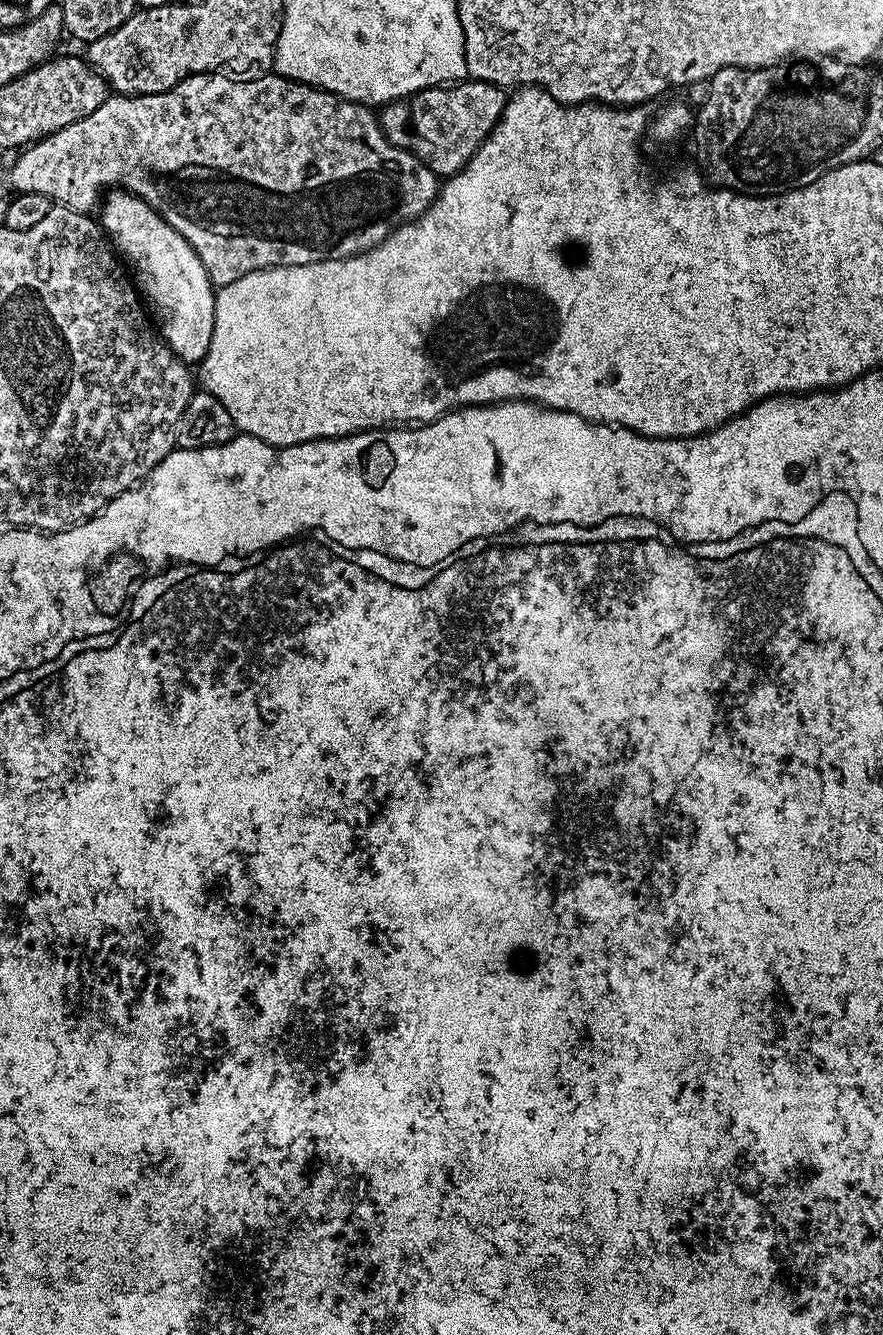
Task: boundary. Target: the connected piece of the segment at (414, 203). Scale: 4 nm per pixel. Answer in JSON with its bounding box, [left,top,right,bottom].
[8,74,438,289]

